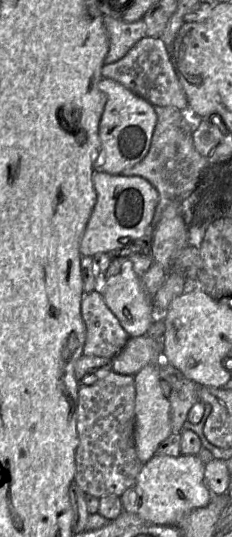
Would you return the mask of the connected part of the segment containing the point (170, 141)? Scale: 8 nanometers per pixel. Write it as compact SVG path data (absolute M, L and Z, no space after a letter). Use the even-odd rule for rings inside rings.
M154 106L157 115L157 123L151 139L150 149L142 161L122 171L125 176L140 176L150 182L159 194L159 202L155 210L151 226L154 226L153 232L161 218L165 208L173 201L185 201L192 197L195 184L200 170L208 164L205 157L200 155L193 145L192 128L187 123L187 113L193 113L191 110L180 111L174 107Z

